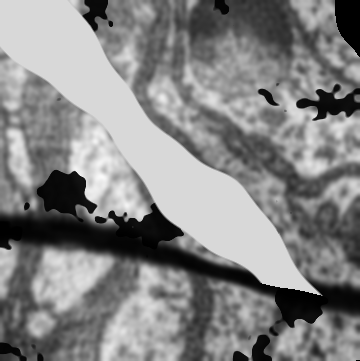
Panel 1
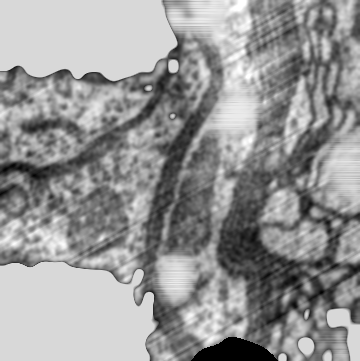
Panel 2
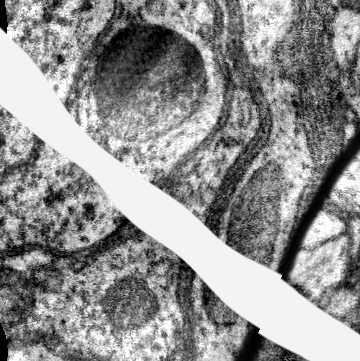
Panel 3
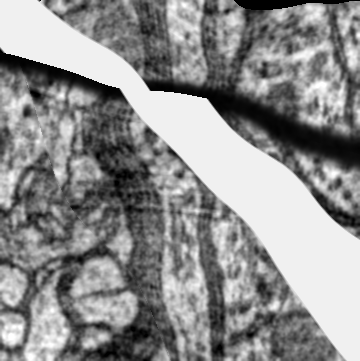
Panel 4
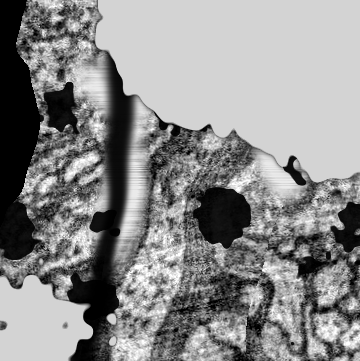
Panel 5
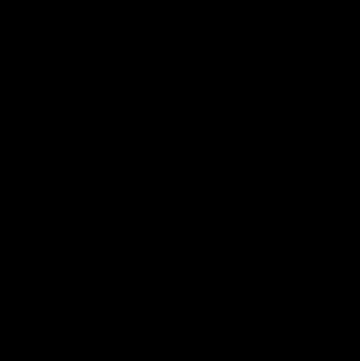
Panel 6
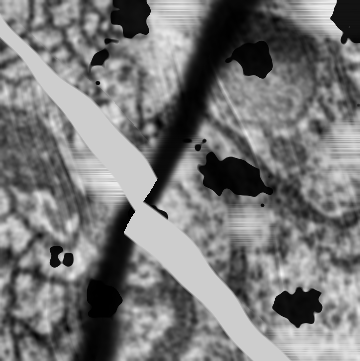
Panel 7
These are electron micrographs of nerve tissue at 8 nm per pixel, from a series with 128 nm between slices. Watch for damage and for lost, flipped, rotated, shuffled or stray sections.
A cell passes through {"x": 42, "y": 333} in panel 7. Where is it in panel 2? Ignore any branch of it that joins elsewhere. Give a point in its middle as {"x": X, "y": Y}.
{"x": 358, "y": 243}

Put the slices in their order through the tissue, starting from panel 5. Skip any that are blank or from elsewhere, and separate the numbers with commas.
5, 4, 7, 1, 3, 2

